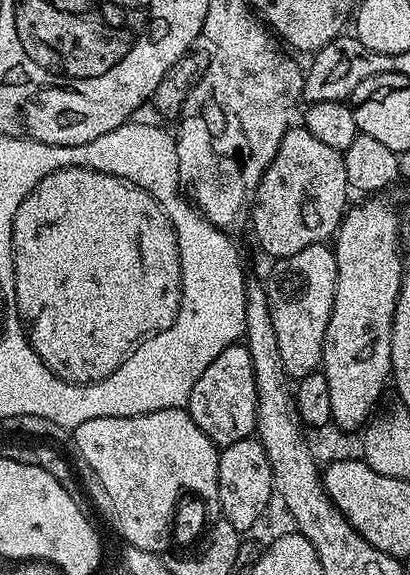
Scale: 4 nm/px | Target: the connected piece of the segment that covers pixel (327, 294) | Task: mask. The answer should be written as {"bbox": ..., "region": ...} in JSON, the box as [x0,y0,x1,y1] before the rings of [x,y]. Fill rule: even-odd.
{"bbox":[265,243,337,378],"region":[[[326,243],[305,246],[292,256],[281,256],[274,261],[271,277],[265,280],[267,301],[281,346],[281,362],[285,362],[288,377],[298,378],[316,371],[323,363],[325,330],[333,310],[337,286],[337,262],[334,251]]]}

